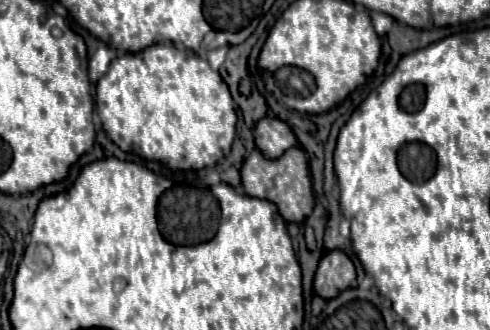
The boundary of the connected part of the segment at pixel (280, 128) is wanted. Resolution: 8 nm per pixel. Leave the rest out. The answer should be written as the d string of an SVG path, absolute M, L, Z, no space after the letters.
M268 115L256 123L254 139L256 139L256 147L268 159L278 159L286 149L298 143L294 131L274 115Z

